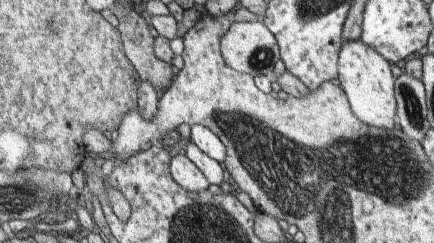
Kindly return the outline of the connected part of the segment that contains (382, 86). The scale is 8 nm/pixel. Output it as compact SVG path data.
M360 39L342 44L338 55L337 84L345 92L351 112L363 124L381 130L393 130L400 126L395 99L395 78L391 66L377 50Z

